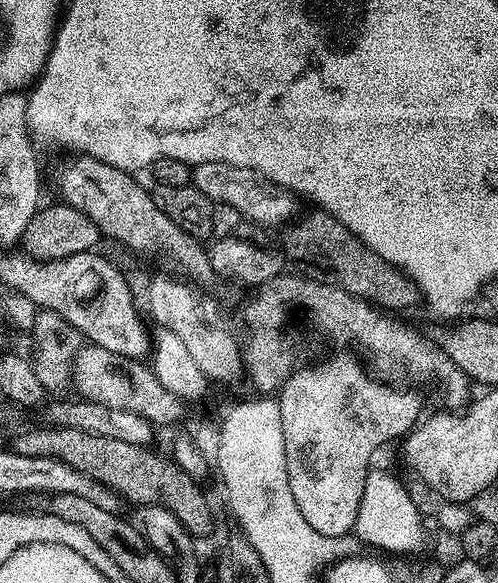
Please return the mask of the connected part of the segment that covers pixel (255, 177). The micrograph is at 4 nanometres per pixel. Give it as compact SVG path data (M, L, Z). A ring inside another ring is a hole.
M207 162L191 167L191 185L198 188L217 207L229 206L244 218L257 222L260 226L283 227L297 217L297 195L283 186L275 186L267 178L254 173L247 166L231 166L221 162Z

